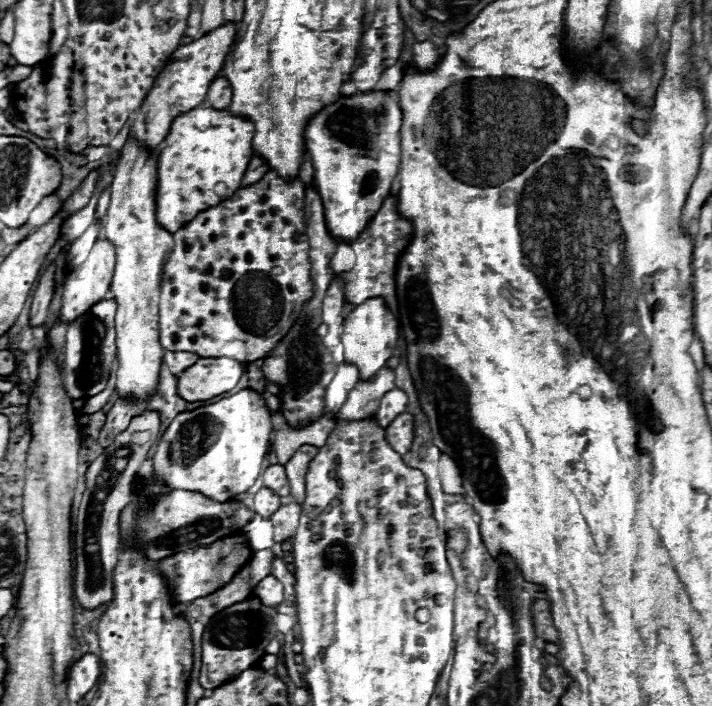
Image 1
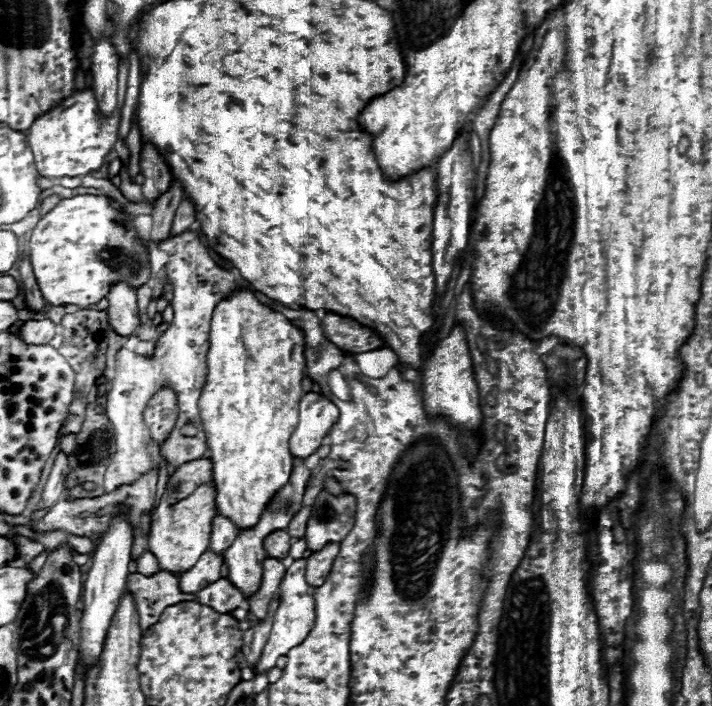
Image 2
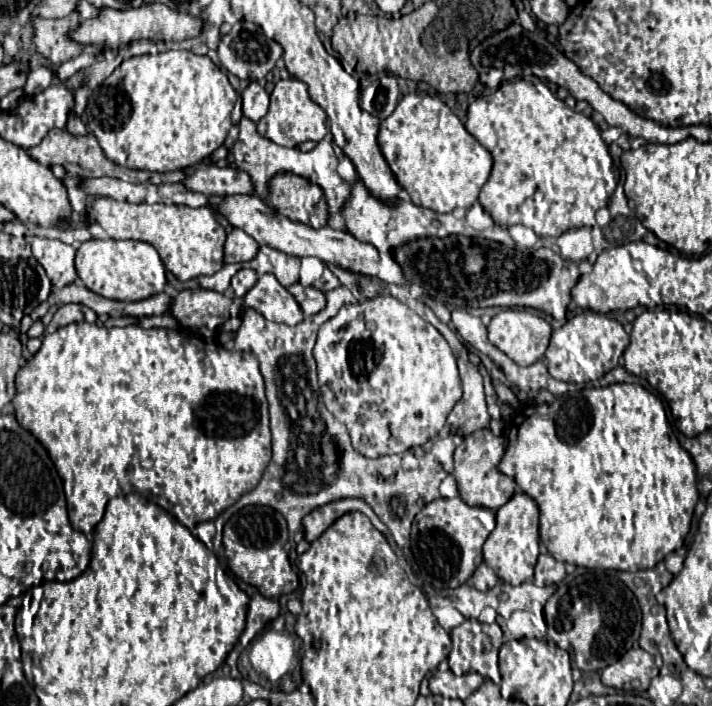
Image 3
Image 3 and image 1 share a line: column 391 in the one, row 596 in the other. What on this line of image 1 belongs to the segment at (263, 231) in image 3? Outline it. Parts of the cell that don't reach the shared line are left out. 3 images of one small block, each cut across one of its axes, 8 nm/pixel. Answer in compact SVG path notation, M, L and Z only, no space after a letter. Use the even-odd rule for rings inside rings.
M266 576L254 590L254 596L264 602L264 606L278 606L284 602L284 594L282 594L282 584L272 578L272 576Z

